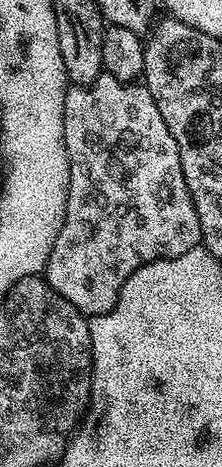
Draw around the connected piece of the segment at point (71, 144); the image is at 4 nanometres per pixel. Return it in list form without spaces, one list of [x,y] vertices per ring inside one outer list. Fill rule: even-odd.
[[[102,75],[87,86],[71,87],[65,93],[63,139],[69,160],[67,207],[63,227],[59,227],[59,235],[55,239],[55,247],[51,247],[51,255],[45,264],[43,276],[55,292],[63,295],[63,299],[67,299],[67,303],[74,305],[80,313],[85,314],[86,318],[92,319],[112,311],[117,302],[117,296],[121,294],[123,283],[127,283],[129,276],[140,265],[178,257],[198,248],[201,245],[199,215],[195,211],[195,203],[187,191],[187,179],[183,179],[183,167],[179,163],[179,147],[175,143],[175,139],[171,139],[171,131],[167,127],[167,123],[163,119],[163,115],[159,115],[159,107],[155,107],[155,99],[151,99],[151,91],[143,83],[120,81],[114,77]]]

